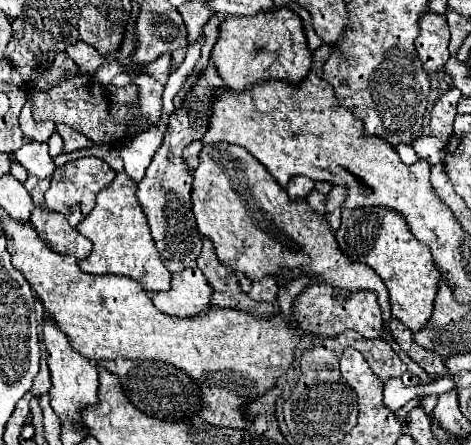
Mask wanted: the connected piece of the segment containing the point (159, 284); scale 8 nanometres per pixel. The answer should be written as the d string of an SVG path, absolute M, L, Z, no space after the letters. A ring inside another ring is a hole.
M122 173L106 185L96 199L96 207L90 215L78 225L78 231L92 241L92 253L78 261L78 267L90 275L124 275L138 281L146 291L168 291L170 289L170 271L160 261L160 255L154 247L146 215L142 213L136 199L136 183Z

